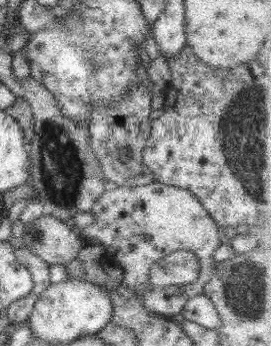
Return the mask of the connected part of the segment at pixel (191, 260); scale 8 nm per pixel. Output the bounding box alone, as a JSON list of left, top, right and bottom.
[148,251,199,286]

